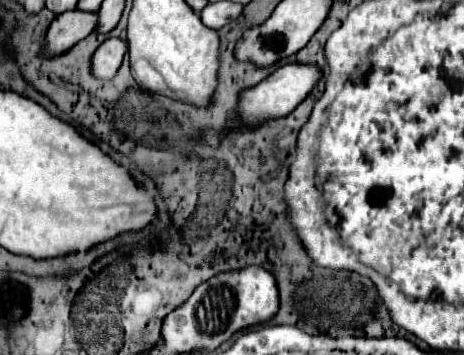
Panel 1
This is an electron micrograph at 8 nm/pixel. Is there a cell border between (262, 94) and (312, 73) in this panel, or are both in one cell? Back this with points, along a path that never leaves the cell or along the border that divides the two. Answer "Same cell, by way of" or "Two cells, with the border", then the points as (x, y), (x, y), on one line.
Same cell, by way of (284, 80)

